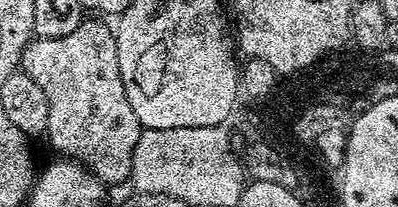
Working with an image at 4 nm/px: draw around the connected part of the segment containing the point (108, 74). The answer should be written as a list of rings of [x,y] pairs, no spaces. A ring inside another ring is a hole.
[[[87,17],[73,33],[66,37],[52,39],[32,38],[31,44],[23,54],[22,70],[27,72],[45,93],[45,101],[49,101],[49,121],[45,139],[51,142],[55,155],[64,160],[74,160],[99,179],[100,183],[127,183],[131,178],[133,165],[133,149],[137,149],[139,132],[137,113],[133,113],[133,105],[129,105],[129,97],[125,97],[125,85],[121,81],[121,65],[117,65],[117,41],[115,32],[102,23],[99,17]]]

